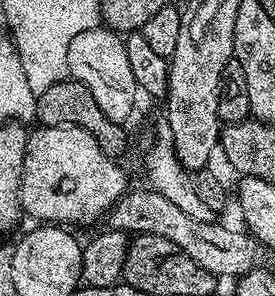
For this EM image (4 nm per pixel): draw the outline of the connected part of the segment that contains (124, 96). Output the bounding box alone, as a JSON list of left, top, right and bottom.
[67,25,139,124]

